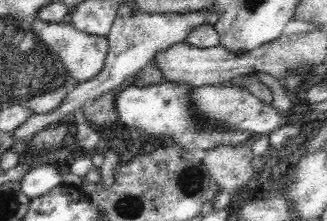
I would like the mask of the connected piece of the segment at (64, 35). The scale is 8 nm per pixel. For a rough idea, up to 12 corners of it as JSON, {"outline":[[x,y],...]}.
{"outline":[[33,20],[33,31],[56,51],[78,82],[103,67],[107,38],[69,21]]}

